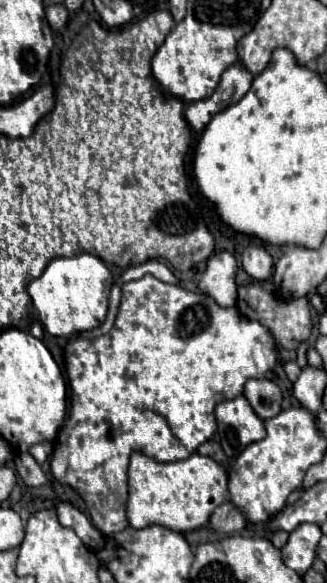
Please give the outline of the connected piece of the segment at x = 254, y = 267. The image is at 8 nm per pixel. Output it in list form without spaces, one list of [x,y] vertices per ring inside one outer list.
[[[249,245],[249,247],[243,251],[241,263],[243,263],[243,269],[245,269],[253,279],[265,281],[265,279],[271,277],[273,259],[271,259],[271,255],[269,255],[261,245]]]

